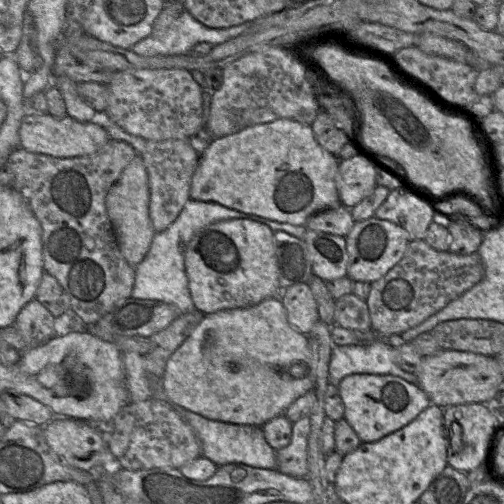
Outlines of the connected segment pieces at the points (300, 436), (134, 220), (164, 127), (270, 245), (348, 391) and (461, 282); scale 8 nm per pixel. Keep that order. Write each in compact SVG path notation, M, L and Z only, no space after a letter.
M310 417L293 423L289 445L276 451L277 470L284 475L308 479L308 436Z
M138 154L124 168L106 195L106 208L125 259L136 267L148 253L155 230L149 216L149 179L142 157Z
M137 69L115 72L107 85L105 113L128 133L146 140L187 139L206 127L211 93L206 93L185 69Z
M248 219L216 222L199 230L185 251L188 288L196 310L211 314L247 308L265 299L281 297L274 231Z
M352 374L338 383L344 403L344 419L362 443L376 442L413 421L430 404L418 386L392 375Z
M423 239L411 240L402 259L383 277L370 283L366 299L371 328L381 337L400 336L440 311L482 280L484 266L479 254L455 254L433 249Z

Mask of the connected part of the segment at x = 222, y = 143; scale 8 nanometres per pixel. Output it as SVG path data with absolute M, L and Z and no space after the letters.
M280 118L214 138L200 155L191 180L190 198L306 226L316 213L341 205L336 186L338 166L336 156L316 141L311 125Z

